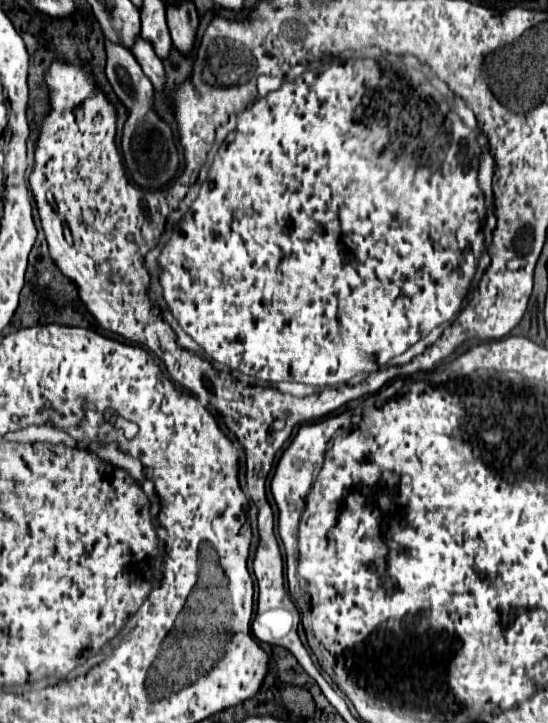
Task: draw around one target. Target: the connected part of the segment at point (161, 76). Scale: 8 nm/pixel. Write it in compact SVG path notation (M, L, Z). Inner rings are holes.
M137 37L133 47L131 47L131 53L135 55L137 63L141 65L143 73L151 79L151 83L155 85L155 89L163 89L163 83L165 83L165 71L163 71L163 63L161 59L155 55L153 47L149 41L145 41L143 37Z

